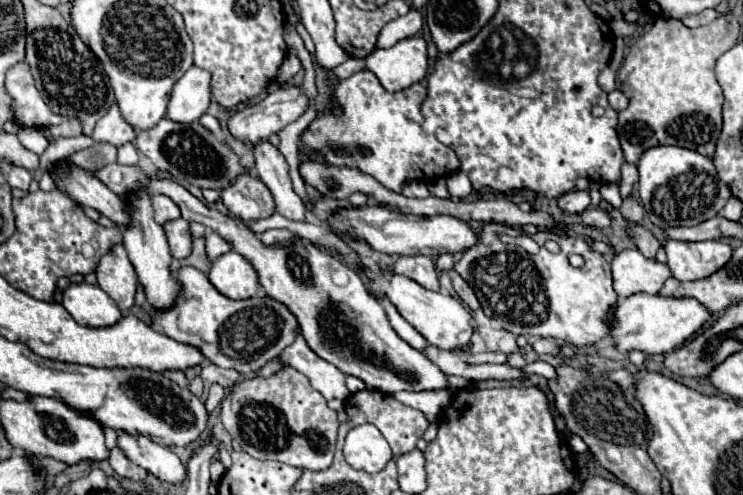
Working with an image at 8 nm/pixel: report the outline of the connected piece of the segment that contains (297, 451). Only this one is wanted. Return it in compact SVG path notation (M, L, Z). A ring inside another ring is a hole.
M283 366L269 378L253 376L237 382L221 404L221 422L237 446L253 458L279 460L303 470L325 470L333 462L337 412L329 410L323 394L291 366Z

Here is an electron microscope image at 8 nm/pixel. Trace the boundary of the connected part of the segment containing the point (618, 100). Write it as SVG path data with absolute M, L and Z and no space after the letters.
M613 90L611 94L609 94L609 104L611 104L611 108L613 110L625 110L627 108L627 104L629 104L629 100L627 100L627 96L623 94L623 92L619 92L619 90Z

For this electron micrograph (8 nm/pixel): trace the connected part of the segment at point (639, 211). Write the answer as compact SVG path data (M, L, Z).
M633 194L627 196L627 198L623 198L623 204L621 204L619 210L621 210L621 214L623 214L629 222L641 222L641 218L643 218L643 214L645 214L641 202L639 202Z

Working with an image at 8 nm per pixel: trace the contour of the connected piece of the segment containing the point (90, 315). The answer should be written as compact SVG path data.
M87 282L69 284L63 290L63 308L83 326L111 326L121 318L117 304L99 288Z

